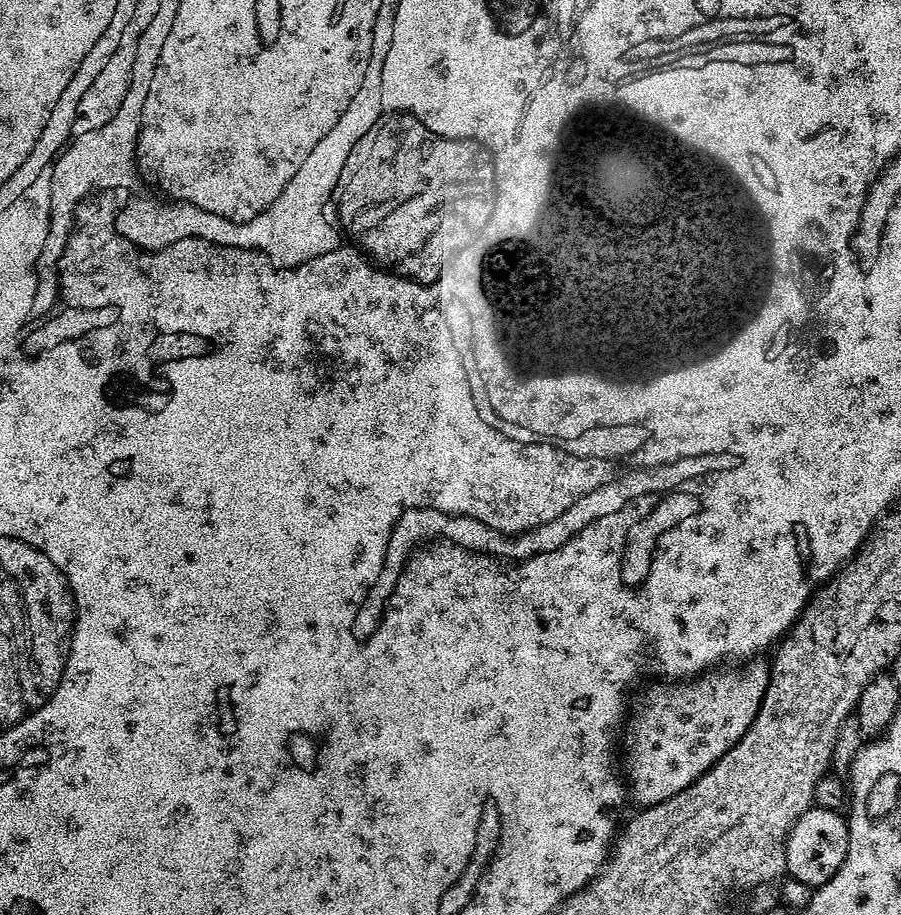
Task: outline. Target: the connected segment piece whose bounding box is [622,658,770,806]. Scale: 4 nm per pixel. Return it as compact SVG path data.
M753 658L743 666L720 666L699 678L672 682L664 686L668 688L650 691L641 708L632 716L632 733L622 740L623 747L624 744L628 747L622 752L622 772L630 785L631 799L633 796L640 806L661 804L706 774L706 770L710 770L710 766L714 766L718 758L722 758L722 754L726 754L726 750L734 747L742 734L750 730L768 689L769 671L767 659Z

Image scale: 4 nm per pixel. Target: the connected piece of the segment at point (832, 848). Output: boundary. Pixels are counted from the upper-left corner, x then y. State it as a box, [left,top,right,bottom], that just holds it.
[786,808,848,889]

